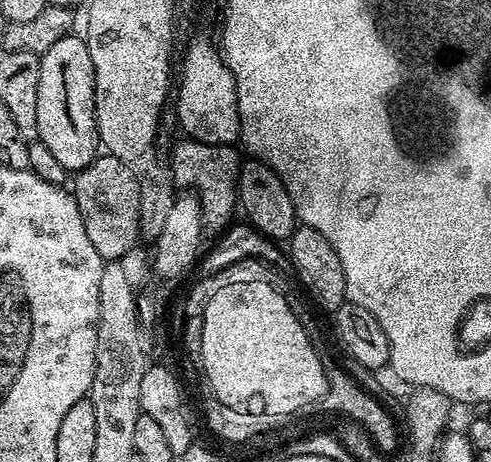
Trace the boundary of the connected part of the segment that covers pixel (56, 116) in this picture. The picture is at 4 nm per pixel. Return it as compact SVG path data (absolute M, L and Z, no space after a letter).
M72 34L61 38L61 42L49 46L40 55L41 82L37 82L37 130L38 141L49 148L51 154L69 174L79 172L89 166L100 155L99 131L95 121L95 75L93 58L89 58L86 39L82 35Z

